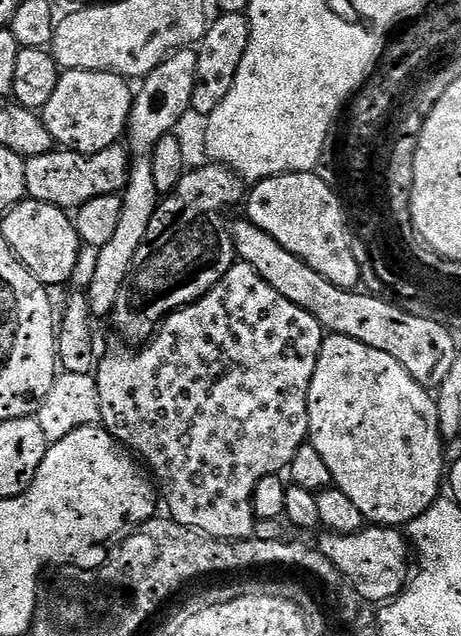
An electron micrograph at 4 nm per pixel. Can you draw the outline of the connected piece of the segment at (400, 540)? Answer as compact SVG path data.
M372 524L357 534L321 535L318 549L334 562L347 585L353 586L365 603L387 604L404 593L410 581L410 543L399 529Z

